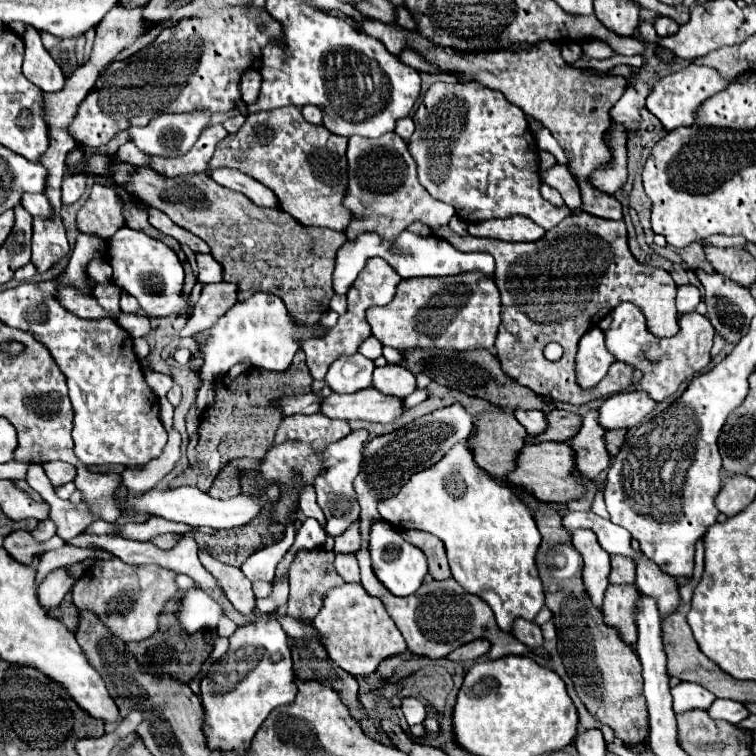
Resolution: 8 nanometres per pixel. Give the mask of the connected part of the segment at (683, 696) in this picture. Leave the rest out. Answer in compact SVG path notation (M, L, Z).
M685 681L677 683L671 689L671 695L673 695L675 713L683 713L683 711L689 711L689 709L709 709L709 705L717 699L705 687L685 683Z

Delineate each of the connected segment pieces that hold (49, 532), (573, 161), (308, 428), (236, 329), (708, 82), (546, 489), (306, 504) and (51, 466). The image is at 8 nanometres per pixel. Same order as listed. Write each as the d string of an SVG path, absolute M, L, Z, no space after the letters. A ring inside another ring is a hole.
M47 518L39 522L38 526L33 531L33 537L39 543L46 542L56 534L56 529L56 525L53 523L53 521Z
M367 17L361 21L361 31L379 39L393 55L399 55L401 49L417 49L417 53L421 53L421 57L425 57L427 61L433 61L437 69L449 69L451 75L455 73L455 77L463 75L489 89L501 91L507 101L521 107L527 115L539 119L553 133L557 143L565 149L567 167L573 171L581 187L581 211L603 219L623 217L621 203L615 197L597 193L593 185L589 185L589 173L611 159L611 151L605 147L603 135L613 125L609 111L623 95L627 79L605 77L599 75L595 69L589 71L573 67L563 61L559 45L551 41L541 41L527 51L521 49L495 53L457 53L455 49L443 49L433 45L429 39L419 33L413 33L411 29L399 25L385 25L383 21L373 21Z
M293 415L283 417L273 439L273 445L285 441L305 441L313 445L315 453L321 453L329 443L343 439L349 433L351 433L349 421L329 419L325 415Z
M253 293L253 297L237 301L213 327L205 329L203 335L205 341L197 341L197 349L203 353L203 367L199 369L199 375L203 381L213 381L237 363L281 373L289 369L295 353L301 349L301 341L323 337L325 329L319 323L299 325L285 309L281 297L271 293Z
M687 65L685 69L681 69L679 73L671 73L663 79L659 79L651 91L651 95L647 97L647 109L663 123L663 127L667 131L677 129L677 127L689 127L695 121L695 109L711 95L715 95L717 91L725 89L729 81L723 79L715 69L711 67L699 67L699 65Z
M535 443L525 445L521 451L521 457L517 459L517 469L509 475L509 481L515 485L521 485L525 489L531 489L531 493L541 501L547 503L569 503L577 501L585 495L585 485L581 473L577 473L575 465L575 453L573 447L567 443Z
M303 485L303 487L301 487L299 511L301 511L305 517L317 519L317 521L325 527L325 515L321 513L321 507L319 507L317 501L315 501L315 489L313 489L313 485Z
M51 461L51 463L45 463L43 465L51 485L57 489L57 487L63 487L65 483L73 481L75 479L75 473L77 473L77 467L75 465L69 465L69 463L63 463L63 461Z

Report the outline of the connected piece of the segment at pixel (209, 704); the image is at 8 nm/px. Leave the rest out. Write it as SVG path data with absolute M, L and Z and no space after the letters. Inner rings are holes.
M269 619L269 621L255 621L251 625L239 627L229 637L227 653L211 665L209 675L201 681L201 703L205 707L205 735L209 747L221 751L227 749L235 749L241 753L247 751L251 739L255 737L257 729L263 725L267 715L275 707L289 705L291 701L295 701L295 695L297 695L297 675L293 669L289 637L281 629L281 625L275 619Z

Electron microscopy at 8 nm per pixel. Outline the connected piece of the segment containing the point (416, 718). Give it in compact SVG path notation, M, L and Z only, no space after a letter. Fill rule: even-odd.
M415 697L403 699L401 711L403 711L403 715L405 715L409 725L417 725L424 721L424 713L420 713L420 711L425 711L425 705L419 699L415 699Z

